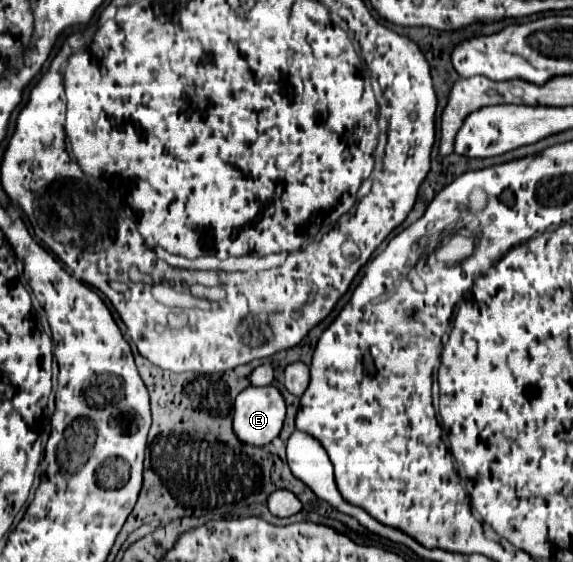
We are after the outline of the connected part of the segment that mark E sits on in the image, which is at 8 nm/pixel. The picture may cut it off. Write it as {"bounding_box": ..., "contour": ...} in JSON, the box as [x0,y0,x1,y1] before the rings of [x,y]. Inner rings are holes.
{"bounding_box":[234,385,286,445],"contour":[[[274,385],[246,387],[234,403],[234,433],[250,445],[268,445],[282,431],[286,403]]]}

